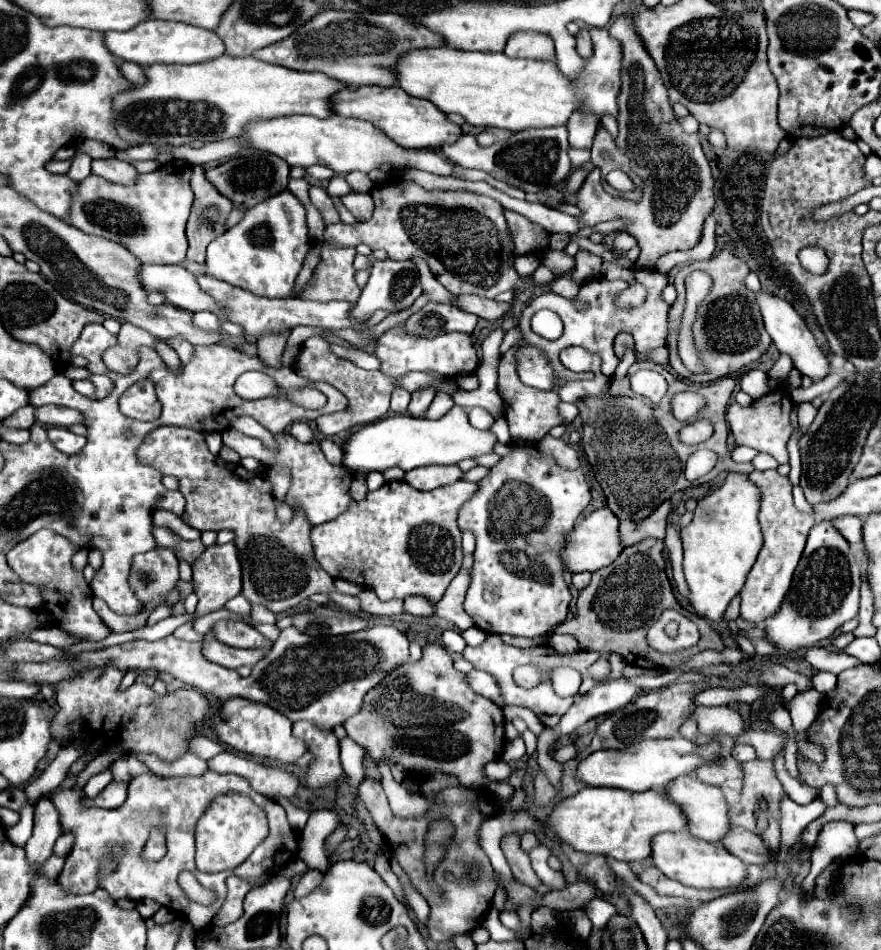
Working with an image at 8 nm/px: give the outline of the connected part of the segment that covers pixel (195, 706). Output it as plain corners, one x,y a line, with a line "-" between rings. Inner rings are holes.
102,665
102,667
88,667
80,671
78,675
64,679
54,685
58,713
52,719
50,733
58,743
74,743
80,741
86,751
122,751
124,755
156,755
158,759
172,763
180,757
184,757
190,747
190,739
200,735
200,727
206,721
206,715
210,713
212,705
210,701
198,691
198,689
178,689
174,693
156,695
152,687
144,683
134,683
126,691
120,691
120,681
126,671
116,669
114,665

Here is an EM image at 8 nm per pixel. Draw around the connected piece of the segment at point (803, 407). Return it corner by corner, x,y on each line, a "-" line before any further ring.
800,403
798,405
798,423
802,429
808,429
814,415
816,415
816,407
812,403

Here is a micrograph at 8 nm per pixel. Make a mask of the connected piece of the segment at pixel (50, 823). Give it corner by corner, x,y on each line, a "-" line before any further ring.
42,797
34,809
34,833
26,843
26,859
32,865
42,865
54,853
54,843
60,837
60,813
48,797

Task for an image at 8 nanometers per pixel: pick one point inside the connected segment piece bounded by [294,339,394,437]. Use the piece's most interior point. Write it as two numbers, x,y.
368,392

